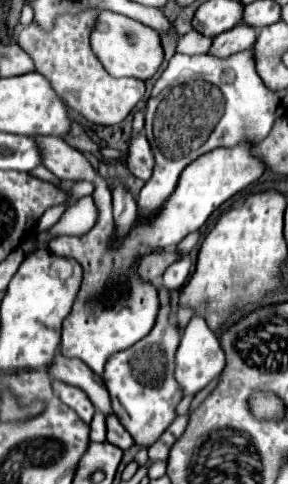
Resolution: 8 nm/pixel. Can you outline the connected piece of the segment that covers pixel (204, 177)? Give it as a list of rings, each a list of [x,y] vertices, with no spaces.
[[[39,136],[37,144],[43,154],[43,166],[47,166],[57,178],[87,180],[93,182],[93,198],[99,208],[97,224],[83,236],[57,236],[49,242],[51,254],[63,258],[75,258],[83,268],[81,290],[73,302],[69,316],[61,330],[61,354],[67,358],[83,360],[95,374],[103,372],[107,358],[121,352],[141,338],[145,338],[159,314],[159,290],[143,280],[137,272],[137,260],[149,250],[163,246],[177,246],[189,232],[199,230],[207,218],[233,194],[247,188],[261,178],[265,166],[249,154],[251,144],[239,144],[233,148],[215,148],[191,162],[179,176],[179,184],[169,200],[151,218],[139,216],[129,234],[121,240],[115,234],[115,220],[111,208],[111,192],[107,180],[91,166],[91,162],[63,138]]]

